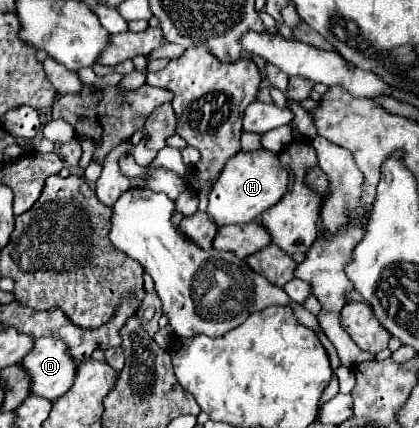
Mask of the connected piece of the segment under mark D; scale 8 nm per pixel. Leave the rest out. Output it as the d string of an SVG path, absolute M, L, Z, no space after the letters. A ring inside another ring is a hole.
M42 336L36 348L24 356L22 366L32 378L32 394L56 400L64 396L76 380L76 360L68 354L68 344L56 336Z

